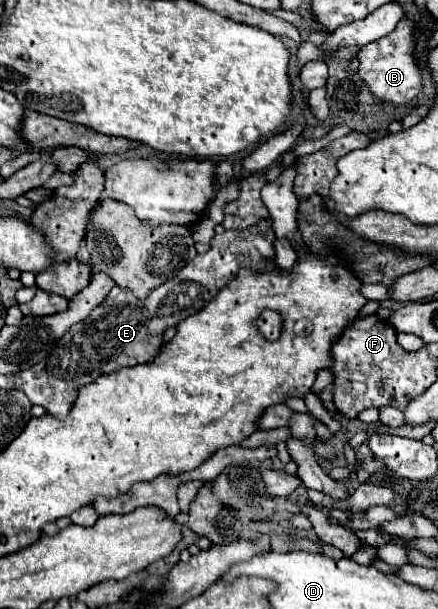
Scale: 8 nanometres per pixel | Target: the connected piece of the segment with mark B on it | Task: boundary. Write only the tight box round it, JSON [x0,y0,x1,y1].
[359,19,421,105]

